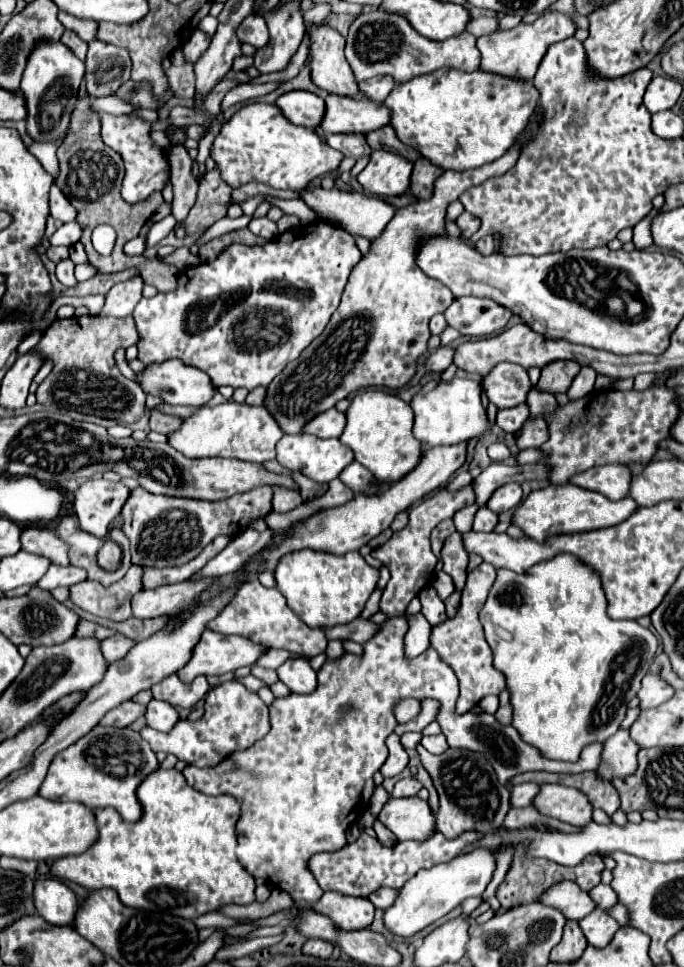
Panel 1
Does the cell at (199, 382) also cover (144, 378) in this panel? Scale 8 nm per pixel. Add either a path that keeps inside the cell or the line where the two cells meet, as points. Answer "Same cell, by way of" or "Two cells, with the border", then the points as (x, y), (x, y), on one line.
Same cell, by way of (197, 379), (174, 378)

